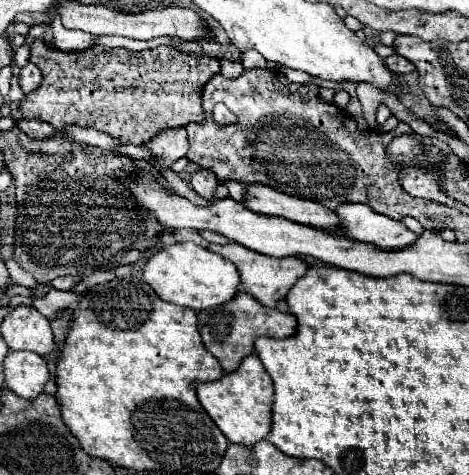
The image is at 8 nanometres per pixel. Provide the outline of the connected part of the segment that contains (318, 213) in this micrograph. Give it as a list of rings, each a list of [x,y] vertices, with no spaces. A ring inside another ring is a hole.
[[[248,184],[244,194],[244,206],[268,214],[268,216],[282,216],[288,220],[294,220],[298,224],[322,228],[322,230],[338,230],[336,228],[336,216],[332,210],[324,208],[322,204],[298,196],[290,196],[284,192],[278,192],[264,184]]]

